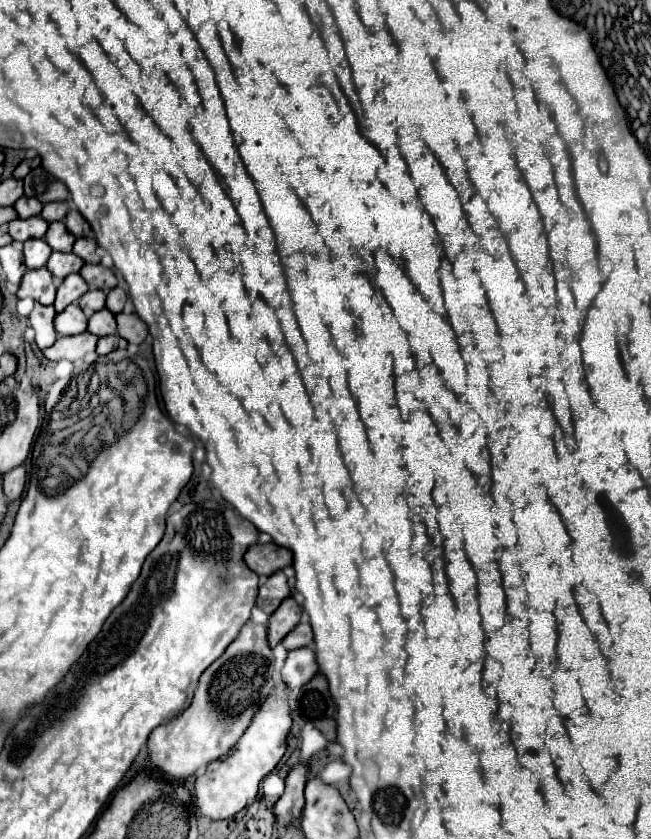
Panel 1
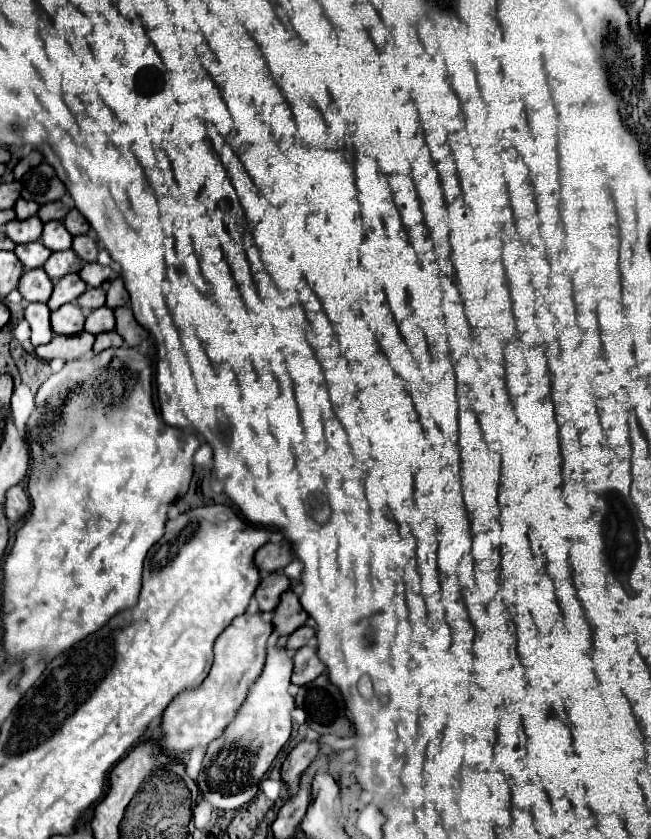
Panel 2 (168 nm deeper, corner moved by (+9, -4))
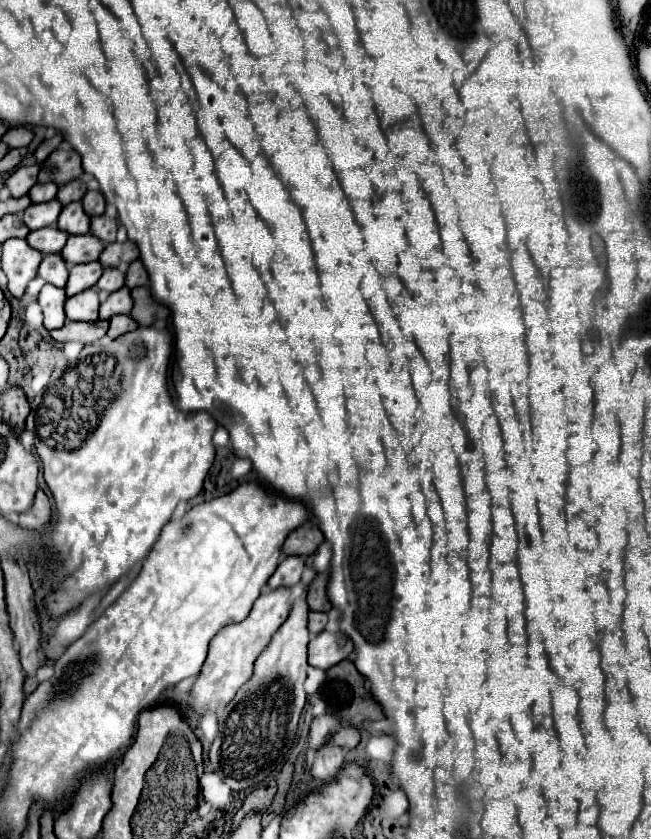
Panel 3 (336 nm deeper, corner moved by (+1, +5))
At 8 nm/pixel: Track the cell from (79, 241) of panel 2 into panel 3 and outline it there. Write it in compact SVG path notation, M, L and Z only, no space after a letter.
M106 214L92 218L92 234L98 236L104 244L110 244L116 240L116 220L108 218Z

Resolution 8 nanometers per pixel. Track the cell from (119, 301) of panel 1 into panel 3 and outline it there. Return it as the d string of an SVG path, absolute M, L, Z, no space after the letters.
M134 260L126 272L126 286L136 288L136 286L148 286L148 272L140 260Z

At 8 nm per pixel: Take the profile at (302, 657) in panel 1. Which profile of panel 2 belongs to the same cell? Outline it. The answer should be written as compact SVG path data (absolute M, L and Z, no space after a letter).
M306 645L306 647L298 649L294 653L292 661L294 661L294 673L292 673L294 685L306 685L324 671L324 663L318 661L314 645Z

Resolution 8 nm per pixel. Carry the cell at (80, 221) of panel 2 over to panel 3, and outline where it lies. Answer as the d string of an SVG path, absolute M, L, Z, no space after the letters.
M88 190L86 196L82 198L82 204L88 216L100 216L104 214L104 208L106 208L106 200L100 190Z

